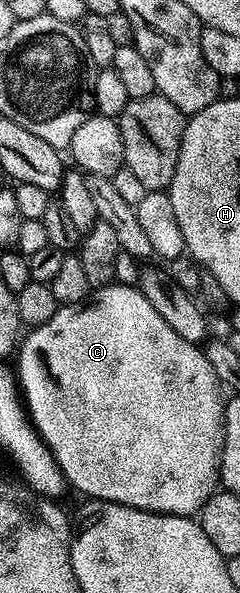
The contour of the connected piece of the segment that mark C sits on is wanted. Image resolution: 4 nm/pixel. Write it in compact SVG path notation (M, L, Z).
M111 283L91 292L86 300L75 305L59 305L56 315L43 325L35 325L30 333L21 338L16 349L16 376L20 396L25 404L30 422L46 446L52 451L60 471L66 476L66 484L71 490L79 489L86 499L111 501L128 507L143 509L149 513L169 513L171 517L190 517L197 514L210 494L215 492L218 480L218 465L222 461L222 432L224 423L223 390L212 363L208 363L205 352L199 346L188 343L160 319L156 307L148 303L141 288Z

